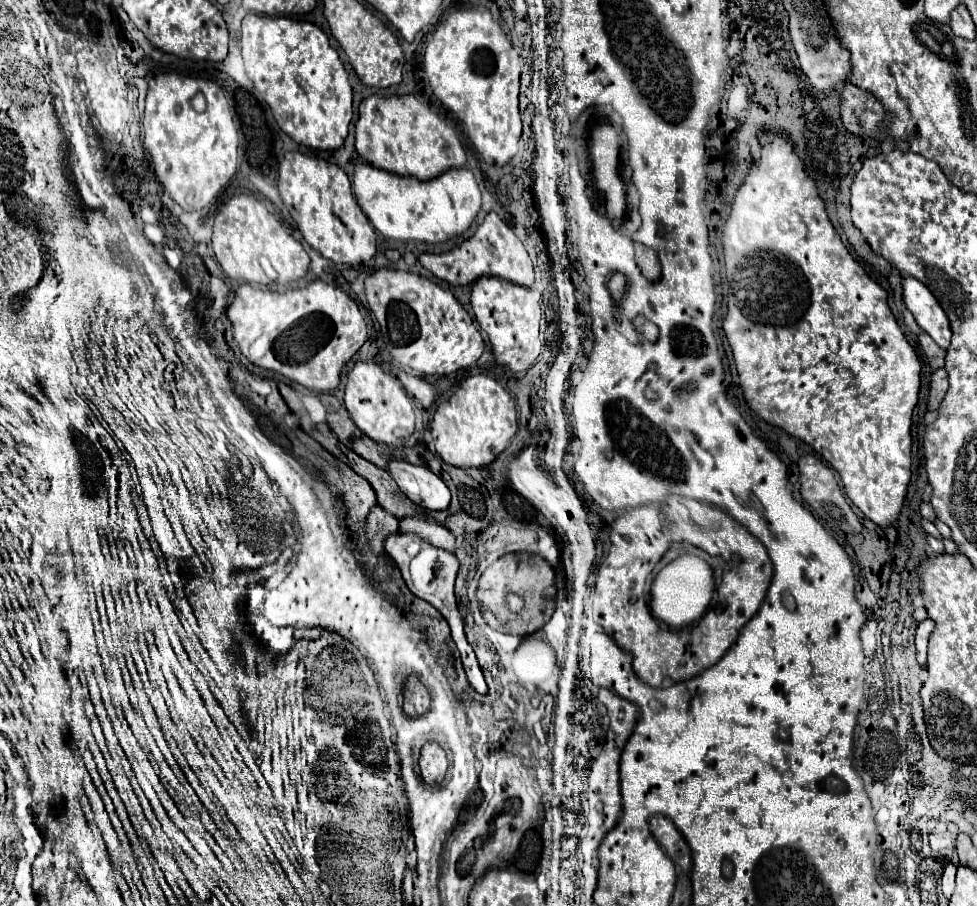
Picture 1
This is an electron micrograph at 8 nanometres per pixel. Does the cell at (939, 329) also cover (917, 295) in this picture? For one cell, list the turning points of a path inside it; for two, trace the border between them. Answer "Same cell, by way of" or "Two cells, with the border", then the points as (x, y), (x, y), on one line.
Same cell, by way of (926, 315)

